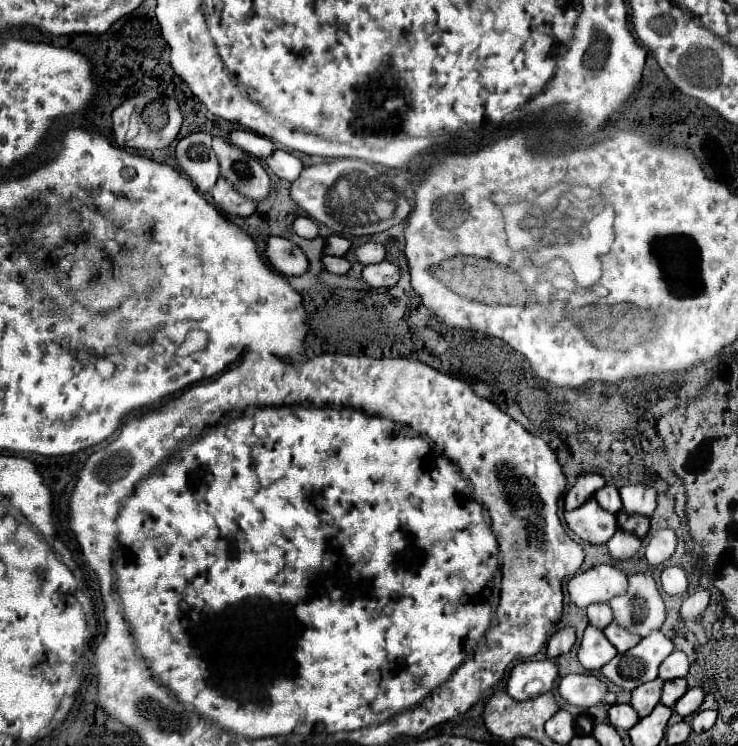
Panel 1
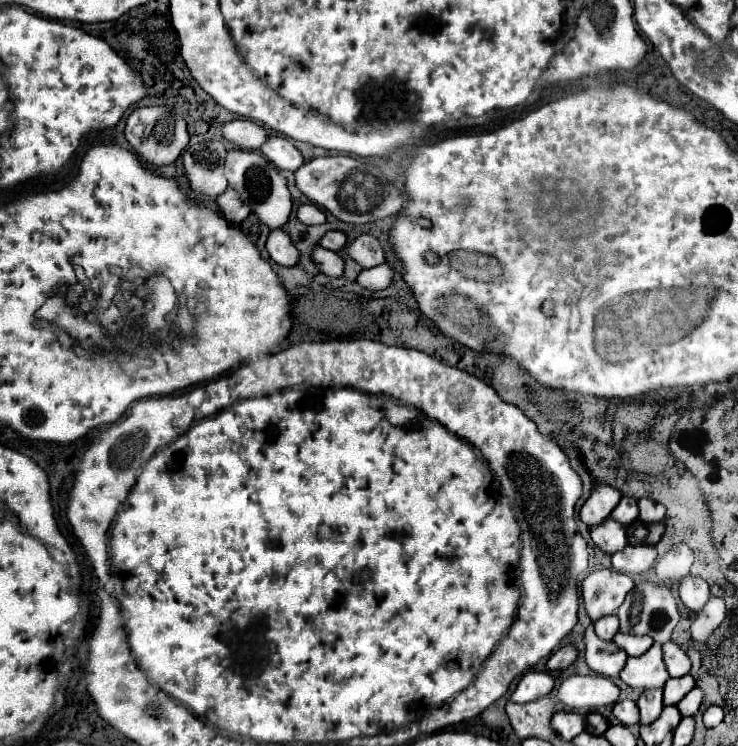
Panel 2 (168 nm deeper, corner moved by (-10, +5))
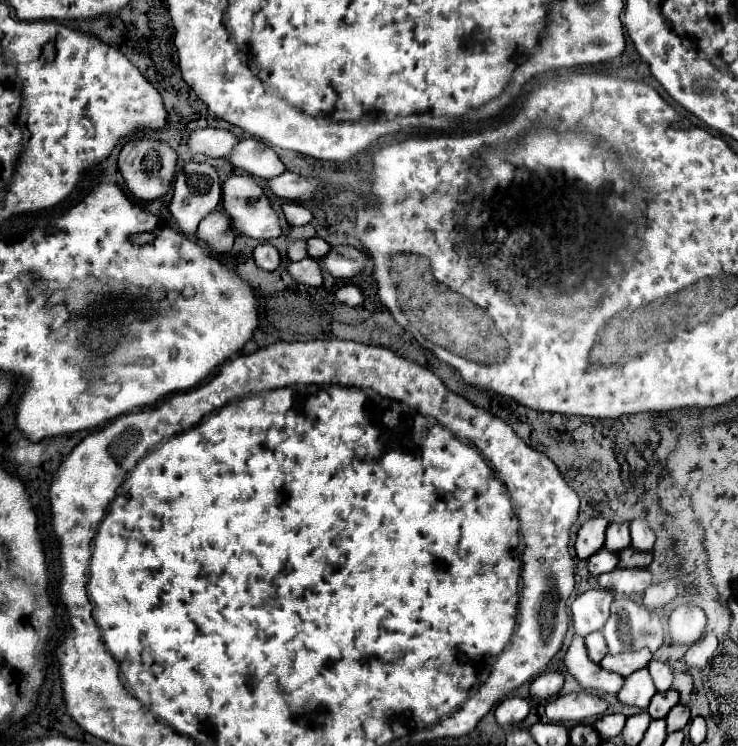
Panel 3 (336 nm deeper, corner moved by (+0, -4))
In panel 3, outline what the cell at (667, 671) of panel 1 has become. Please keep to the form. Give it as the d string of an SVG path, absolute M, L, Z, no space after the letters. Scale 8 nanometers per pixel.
M651 661L649 663L649 673L653 677L653 683L655 683L655 689L657 691L667 691L671 689L671 683L673 683L673 671L667 663L661 663L661 661Z

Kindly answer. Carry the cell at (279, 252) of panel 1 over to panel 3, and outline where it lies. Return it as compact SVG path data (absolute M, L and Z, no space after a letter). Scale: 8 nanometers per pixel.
M261 243L253 249L253 259L257 263L257 267L265 269L265 271L275 271L281 263L281 257L279 257L279 251L269 245L269 243Z

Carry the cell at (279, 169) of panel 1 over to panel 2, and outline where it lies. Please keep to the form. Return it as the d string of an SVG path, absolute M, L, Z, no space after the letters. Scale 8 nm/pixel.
M269 138L261 152L279 168L279 170L291 170L295 172L297 168L301 168L305 164L301 152L287 140L287 138Z

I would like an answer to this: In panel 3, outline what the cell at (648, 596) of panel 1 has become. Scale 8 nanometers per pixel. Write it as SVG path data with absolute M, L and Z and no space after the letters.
M617 595L611 605L611 617L603 627L609 653L625 653L649 649L655 653L663 643L663 625L655 611L633 601L631 597Z

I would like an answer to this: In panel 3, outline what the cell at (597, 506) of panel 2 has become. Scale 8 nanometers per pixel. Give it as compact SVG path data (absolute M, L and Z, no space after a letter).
M589 519L577 533L575 541L575 551L579 559L587 559L595 555L603 545L605 545L605 529L607 529L607 519Z

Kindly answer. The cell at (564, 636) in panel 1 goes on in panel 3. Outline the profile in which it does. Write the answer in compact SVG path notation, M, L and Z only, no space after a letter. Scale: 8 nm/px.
M547 671L543 675L539 675L529 689L529 697L537 697L537 699L551 699L555 695L559 695L563 687L563 675L559 671Z

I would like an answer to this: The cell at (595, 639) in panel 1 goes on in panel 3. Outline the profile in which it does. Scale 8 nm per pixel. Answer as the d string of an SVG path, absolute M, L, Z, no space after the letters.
M579 635L573 637L567 653L565 653L565 667L567 671L577 679L577 683L583 689L593 689L597 693L611 693L615 695L621 685L623 685L623 677L617 673L609 673L605 669L601 669L601 665L593 663L587 655L585 643Z

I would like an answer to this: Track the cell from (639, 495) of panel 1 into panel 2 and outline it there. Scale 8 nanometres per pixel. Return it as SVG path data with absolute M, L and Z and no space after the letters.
M641 498L639 500L639 520L645 524L661 522L665 518L665 506L657 504L651 498Z

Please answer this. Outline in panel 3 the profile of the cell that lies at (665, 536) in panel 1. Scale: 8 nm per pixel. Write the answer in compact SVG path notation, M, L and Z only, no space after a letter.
M661 581L657 585L651 585L645 595L643 595L643 605L647 609L659 609L665 607L667 603L673 601L673 597L677 595L677 583L675 581Z

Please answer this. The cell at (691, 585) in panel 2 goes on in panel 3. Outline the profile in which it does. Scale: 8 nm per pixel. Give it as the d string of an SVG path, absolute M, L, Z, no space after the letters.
M687 603L671 611L667 633L669 633L669 639L677 645L693 645L701 639L705 625L707 625L707 619L703 609L697 607L695 603Z

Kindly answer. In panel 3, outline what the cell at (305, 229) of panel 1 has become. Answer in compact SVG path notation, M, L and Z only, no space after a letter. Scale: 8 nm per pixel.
M285 203L283 215L289 225L307 225L313 219L311 211L307 207L303 207L301 203Z

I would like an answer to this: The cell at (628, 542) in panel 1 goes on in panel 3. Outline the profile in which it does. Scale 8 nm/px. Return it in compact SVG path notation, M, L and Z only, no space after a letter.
M613 569L611 573L599 575L599 587L611 593L643 595L651 585L649 569Z

